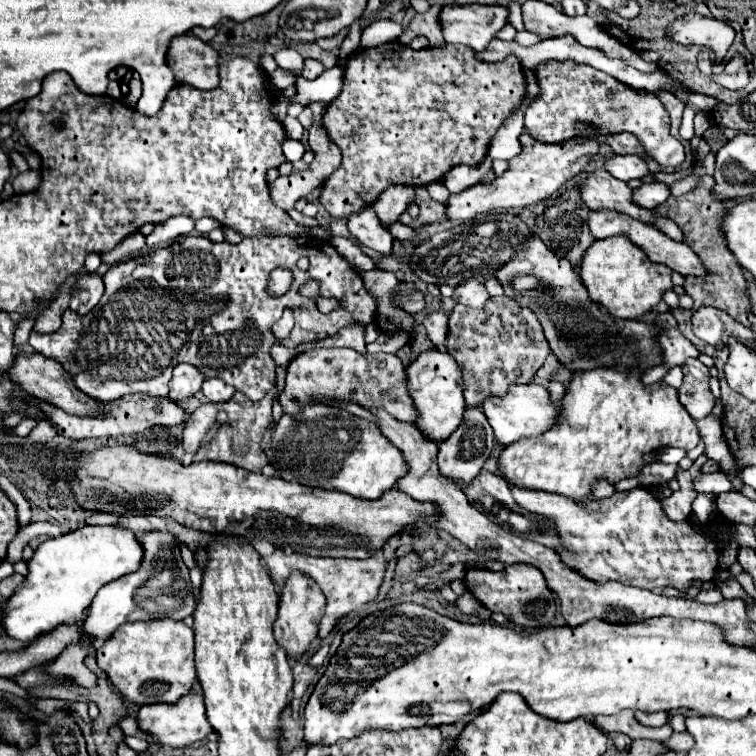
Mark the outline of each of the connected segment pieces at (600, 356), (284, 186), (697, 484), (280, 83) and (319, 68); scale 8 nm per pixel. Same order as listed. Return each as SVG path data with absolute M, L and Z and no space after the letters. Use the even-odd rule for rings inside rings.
M530 234L518 246L516 254L494 272L494 276L502 284L506 296L518 300L518 304L526 304L538 316L552 352L572 372L592 370L596 366L612 366L614 362L616 362L618 368L628 368L632 364L640 364L640 366L646 366L646 368L662 364L662 350L658 348L656 336L658 336L660 330L668 330L668 328L676 326L674 316L670 312L658 314L656 328L652 328L652 326L648 326L646 322L640 322L640 320L618 320L618 318L610 316L600 304L590 300L576 268L570 266L570 262L566 258L560 258L558 254L554 254L538 236Z
M311 102L308 104L314 115L314 123L312 124L312 128L308 130L308 132L310 132L308 142L310 142L310 148L312 148L314 154L316 154L314 162L303 172L276 178L276 180L270 184L270 198L272 198L272 202L278 204L282 210L294 208L294 204L296 204L300 198L308 196L314 188L322 186L324 180L326 180L334 170L338 170L338 164L340 164L340 160L342 160L342 152L340 152L340 148L330 140L330 136L326 134L326 130L322 127L322 116L327 105L328 104L324 102Z
M714 472L714 474L700 474L692 480L692 488L698 494L722 494L730 492L730 480L726 480L724 472Z
M276 68L272 74L270 74L270 82L278 88L278 90L284 90L288 86L292 86L296 82L296 76L294 72L290 70L282 70L282 68Z
M304 60L304 70L302 70L302 76L306 78L306 80L314 80L314 78L318 78L320 74L324 72L324 66L318 62L318 60Z

